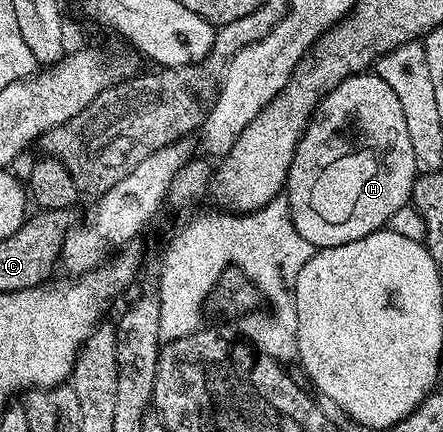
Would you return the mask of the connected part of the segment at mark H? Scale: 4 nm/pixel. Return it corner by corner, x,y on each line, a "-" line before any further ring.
360,73
358,75
350,75
345,81
338,83
319,102
319,106
311,114
305,133
299,138
297,153
293,153
293,165
287,174
285,198
291,207
291,220
297,229
297,233
301,233
301,237
305,237
305,241
309,241
312,248
336,247
337,245
345,245
349,241
357,241
374,231
384,230
394,213
412,202
416,178
417,172
415,169
415,158
413,157
413,145
409,142
409,128
405,125
405,112
401,110
401,101
397,101
397,93
393,93
393,89
389,89
389,85
385,81
381,81
379,75

